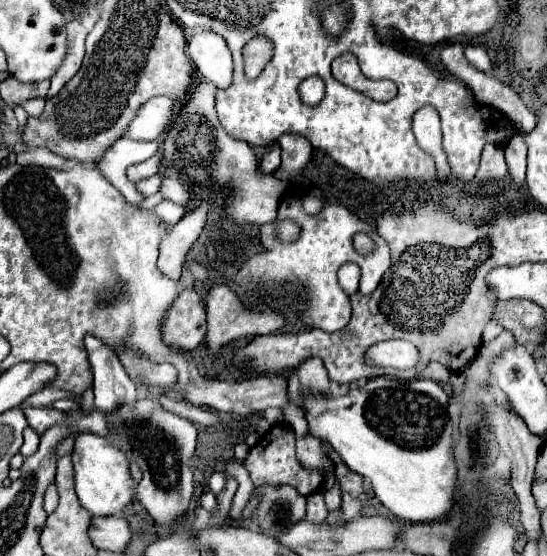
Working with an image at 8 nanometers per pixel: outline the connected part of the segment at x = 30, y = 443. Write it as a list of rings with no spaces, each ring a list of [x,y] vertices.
[[[27,427],[27,429],[23,431],[23,437],[25,437],[25,443],[23,443],[23,447],[21,447],[21,455],[23,455],[23,457],[33,455],[33,451],[35,451],[37,445],[39,445],[39,435],[35,433],[35,429]]]

